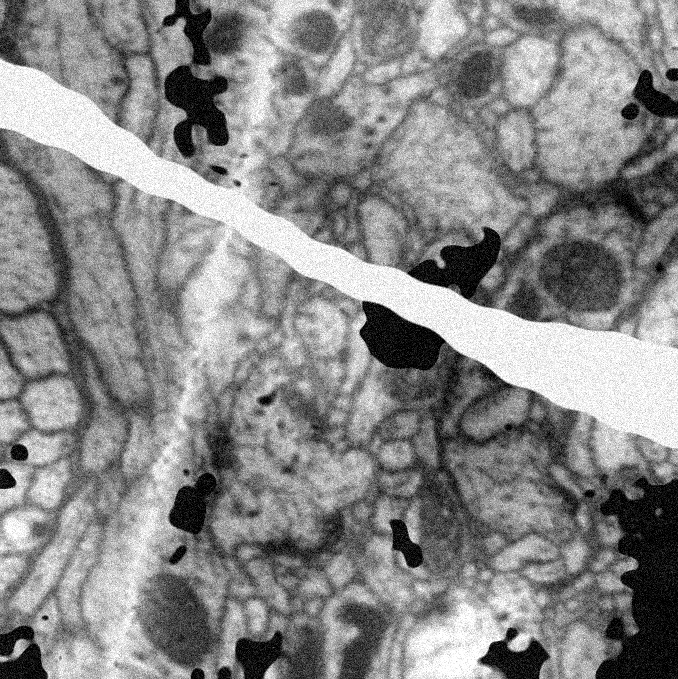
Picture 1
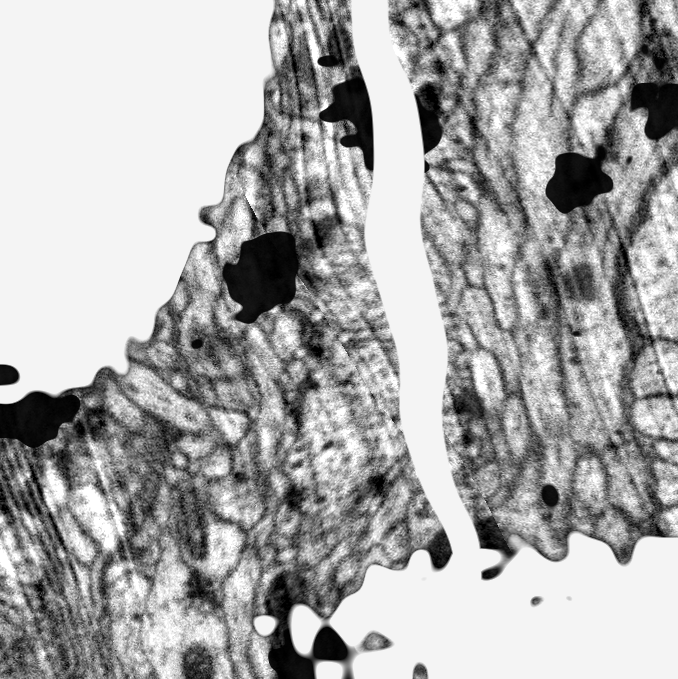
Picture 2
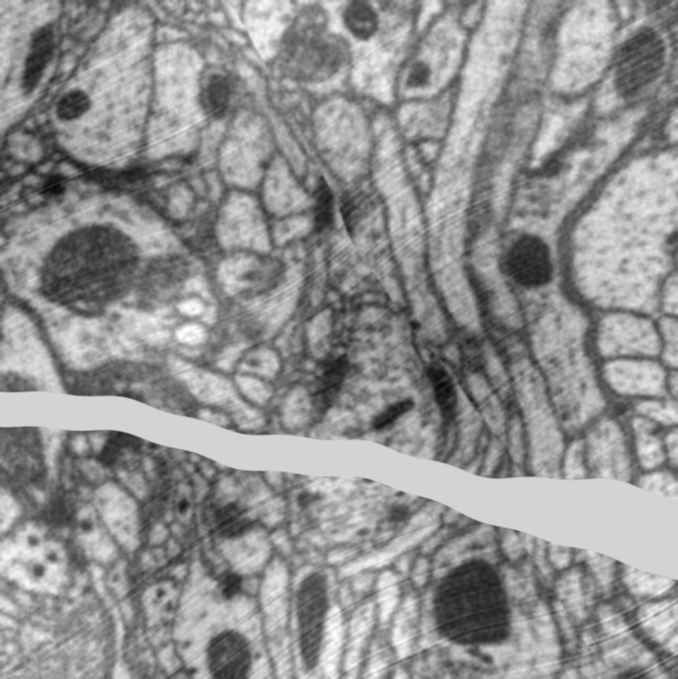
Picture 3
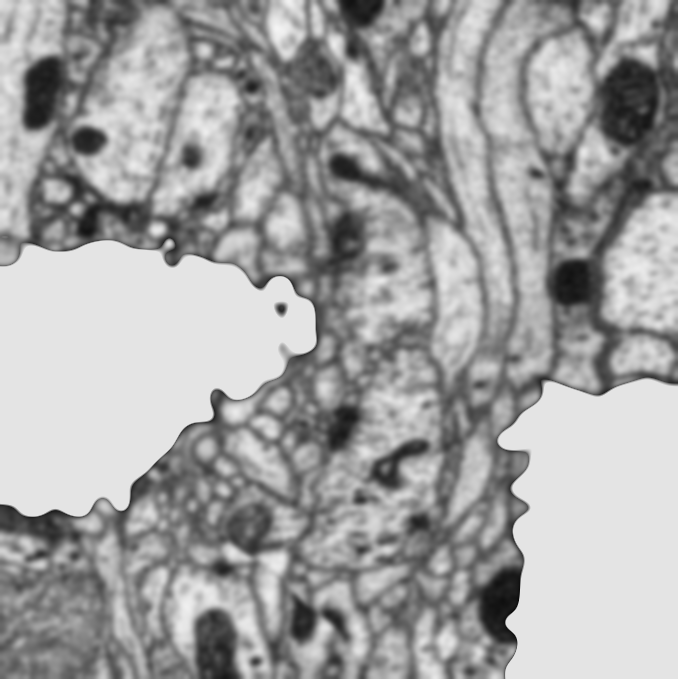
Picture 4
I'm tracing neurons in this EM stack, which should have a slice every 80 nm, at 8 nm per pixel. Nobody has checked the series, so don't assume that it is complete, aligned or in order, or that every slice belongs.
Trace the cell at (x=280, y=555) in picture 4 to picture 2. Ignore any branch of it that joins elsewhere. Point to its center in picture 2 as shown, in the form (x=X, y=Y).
(x=216, y=549)

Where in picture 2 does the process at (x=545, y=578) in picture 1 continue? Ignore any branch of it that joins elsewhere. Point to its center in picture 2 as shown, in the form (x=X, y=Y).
(x=84, y=548)

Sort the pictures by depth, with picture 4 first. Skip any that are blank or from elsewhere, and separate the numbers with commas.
4, 3, 2, 1

